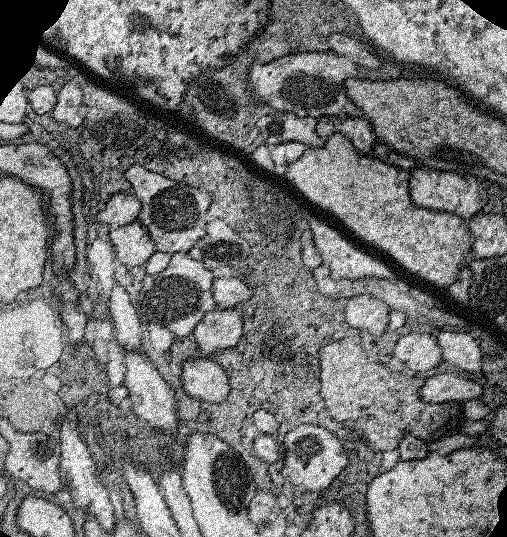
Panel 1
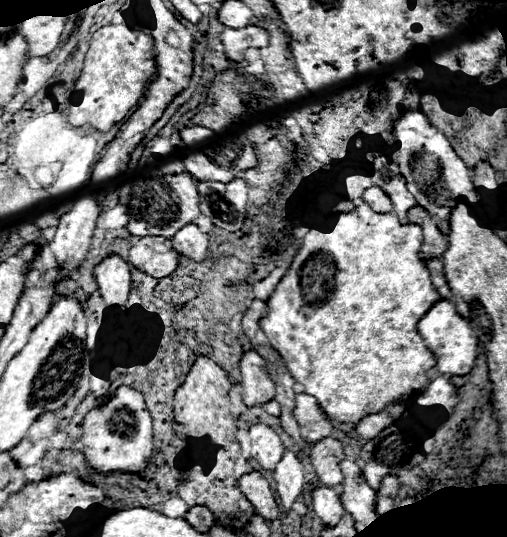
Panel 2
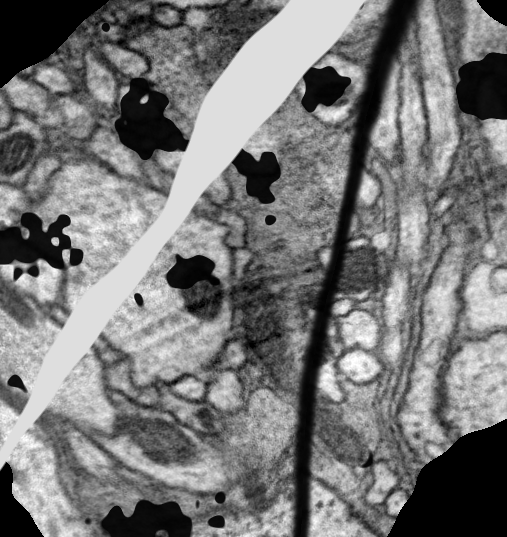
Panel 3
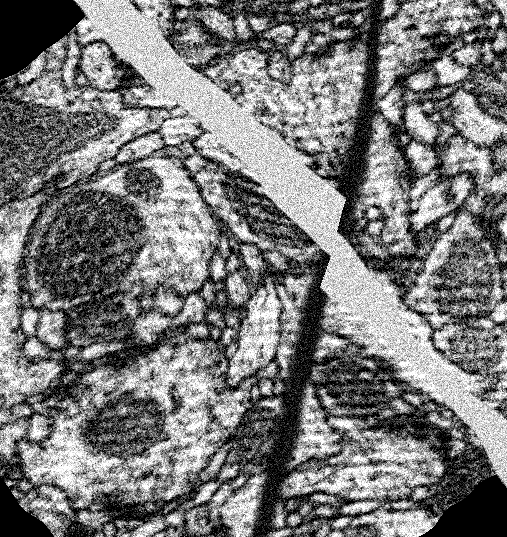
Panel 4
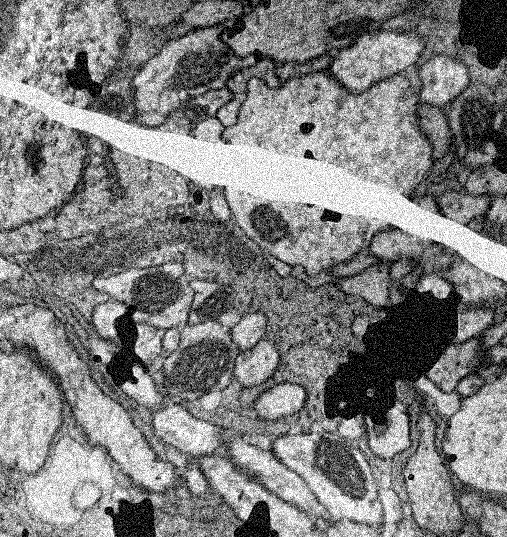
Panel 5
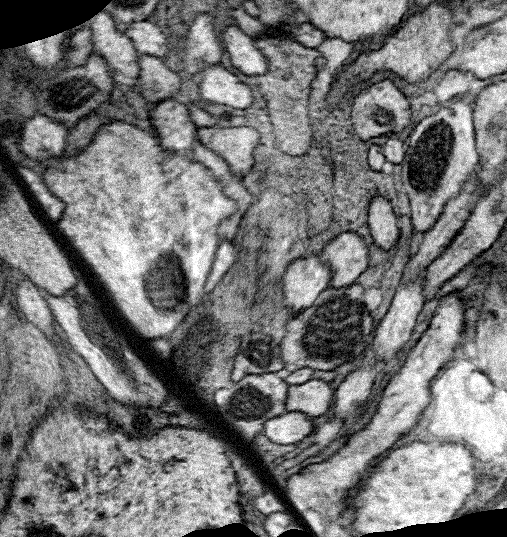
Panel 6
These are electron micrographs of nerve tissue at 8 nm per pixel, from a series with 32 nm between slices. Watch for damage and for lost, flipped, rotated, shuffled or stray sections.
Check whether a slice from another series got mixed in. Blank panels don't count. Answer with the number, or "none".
4

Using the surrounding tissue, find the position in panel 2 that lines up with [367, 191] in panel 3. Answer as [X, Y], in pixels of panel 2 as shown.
[109, 272]

